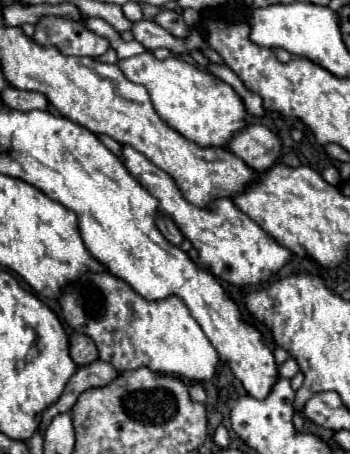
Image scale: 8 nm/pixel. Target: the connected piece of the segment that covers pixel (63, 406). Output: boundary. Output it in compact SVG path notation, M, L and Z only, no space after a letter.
M93 361L89 365L79 365L77 371L75 371L75 375L67 381L63 395L49 409L45 409L45 413L41 413L41 421L39 424L41 434L44 434L44 430L47 429L49 421L55 415L71 411L71 407L75 405L77 397L83 391L87 391L91 387L103 387L103 385L111 383L111 379L115 379L115 377L117 377L117 371L109 363L105 363L105 361Z

